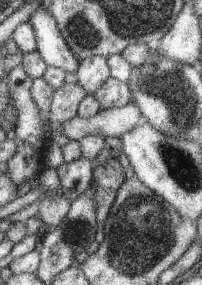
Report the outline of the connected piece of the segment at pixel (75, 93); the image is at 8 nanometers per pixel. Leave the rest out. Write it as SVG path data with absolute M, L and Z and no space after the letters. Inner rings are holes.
M63 83L59 88L54 89L51 95L49 106L49 130L50 139L63 148L71 139L61 134L63 121L71 120L77 112L79 101L87 95L84 88L78 83Z

